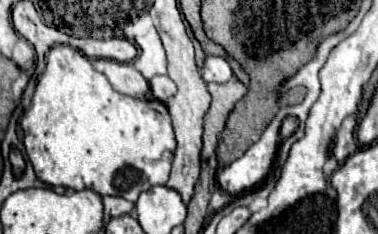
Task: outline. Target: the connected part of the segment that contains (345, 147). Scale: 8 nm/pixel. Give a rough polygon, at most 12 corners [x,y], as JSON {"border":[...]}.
{"border":[[357,114],[343,120],[337,132],[335,158],[343,162],[357,152]]}

